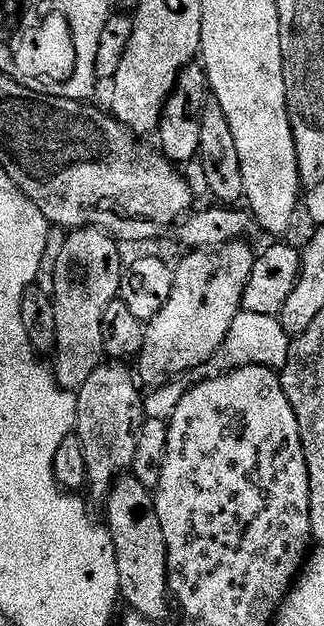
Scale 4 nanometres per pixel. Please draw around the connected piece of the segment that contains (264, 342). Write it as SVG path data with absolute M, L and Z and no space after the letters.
M243 310L233 320L233 328L225 338L225 344L199 367L193 368L182 377L170 378L163 386L154 387L145 398L145 414L147 418L167 422L177 412L177 404L190 392L197 382L207 378L217 378L220 374L230 374L232 370L240 370L246 366L270 366L282 368L287 362L293 338L288 334L282 321L276 315L261 316L261 312Z

